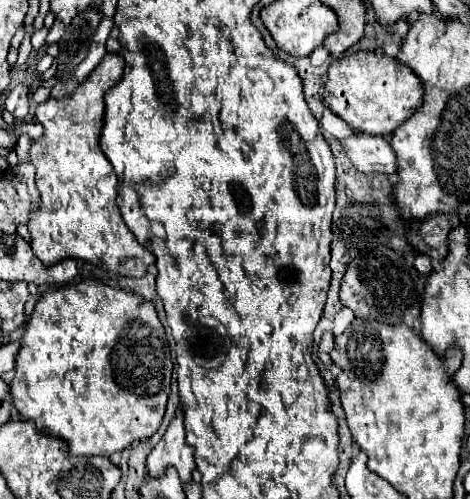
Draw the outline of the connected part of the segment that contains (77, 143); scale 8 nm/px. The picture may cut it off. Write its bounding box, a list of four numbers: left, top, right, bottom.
[27,52,155,278]

